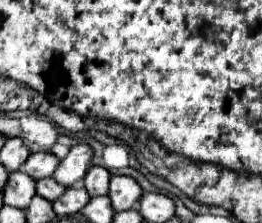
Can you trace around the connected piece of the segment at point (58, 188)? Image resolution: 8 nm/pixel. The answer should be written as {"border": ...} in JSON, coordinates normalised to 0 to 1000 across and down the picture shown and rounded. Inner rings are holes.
{"border":[[[198,794],[183,803],[153,803],[137,812],[137,874],[183,892],[183,901],[206,901],[214,883],[229,883],[229,865],[244,865],[252,848],[237,830],[214,830],[214,812],[198,812]]]}

